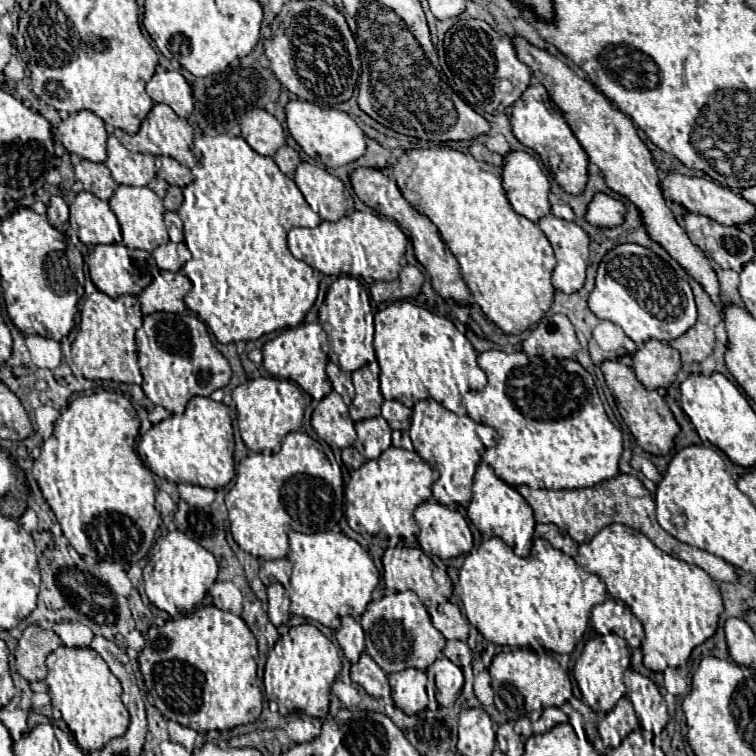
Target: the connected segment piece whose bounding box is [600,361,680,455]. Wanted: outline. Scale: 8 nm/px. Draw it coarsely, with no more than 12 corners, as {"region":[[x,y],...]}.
{"region":[[620,361],[602,373],[636,443],[668,455],[680,433],[658,391]]}

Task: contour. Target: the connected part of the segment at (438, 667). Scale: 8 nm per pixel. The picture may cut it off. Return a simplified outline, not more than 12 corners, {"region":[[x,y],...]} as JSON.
{"region":[[440,655],[431,665],[436,701],[454,705],[464,685],[462,669]]}

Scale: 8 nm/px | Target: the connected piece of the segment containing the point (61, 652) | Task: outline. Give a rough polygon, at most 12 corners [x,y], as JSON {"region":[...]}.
{"region":[[60,645],[46,685],[82,751],[126,733],[120,681],[94,649]]}

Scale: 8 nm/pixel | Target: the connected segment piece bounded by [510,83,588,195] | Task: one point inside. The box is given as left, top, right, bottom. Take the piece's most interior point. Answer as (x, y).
(536, 123)

